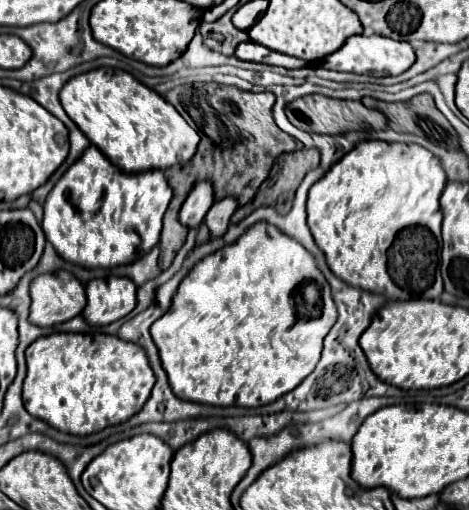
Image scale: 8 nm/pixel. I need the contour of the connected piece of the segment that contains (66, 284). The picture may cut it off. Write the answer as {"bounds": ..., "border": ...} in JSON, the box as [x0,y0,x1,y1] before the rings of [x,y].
{"bounds":[30,269,86,327],"border":[[[64,269],[32,279],[30,297],[30,321],[40,327],[64,323],[80,315],[86,305],[84,285]]]}

